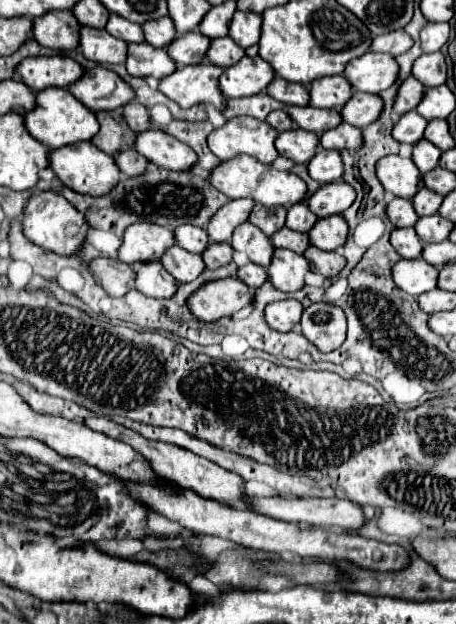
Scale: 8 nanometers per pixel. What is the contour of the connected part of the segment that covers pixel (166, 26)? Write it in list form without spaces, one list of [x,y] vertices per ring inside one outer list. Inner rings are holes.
[[[163,16],[161,20],[149,20],[143,24],[145,40],[155,48],[165,48],[175,38],[175,26],[169,16]]]

